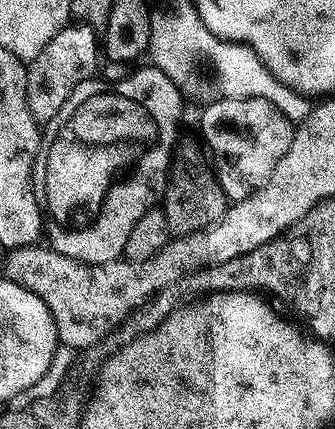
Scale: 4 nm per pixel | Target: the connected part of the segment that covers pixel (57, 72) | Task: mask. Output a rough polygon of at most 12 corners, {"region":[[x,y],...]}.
{"region":[[66,24],[27,66],[47,124],[98,73],[99,34]]}

